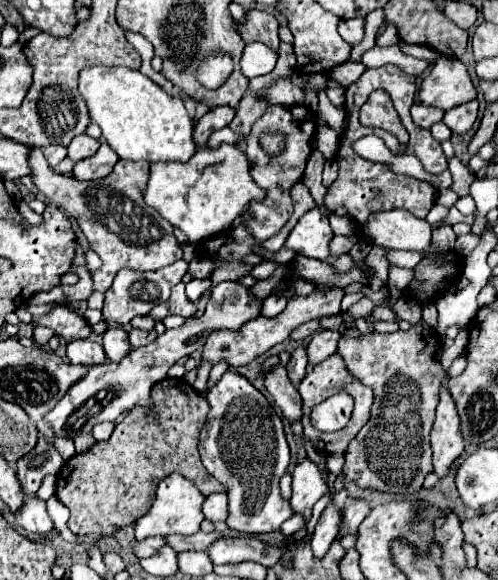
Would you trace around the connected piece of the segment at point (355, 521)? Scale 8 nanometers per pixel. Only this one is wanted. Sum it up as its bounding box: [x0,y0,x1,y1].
[339,500,371,536]

